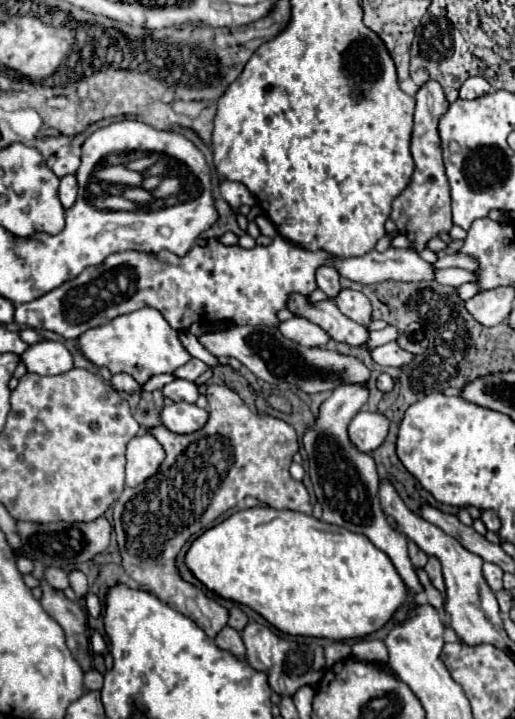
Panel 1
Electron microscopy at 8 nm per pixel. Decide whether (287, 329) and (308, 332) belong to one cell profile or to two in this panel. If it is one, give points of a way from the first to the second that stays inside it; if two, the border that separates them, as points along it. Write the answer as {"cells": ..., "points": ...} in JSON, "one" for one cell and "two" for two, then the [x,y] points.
{"cells":"one","points":[[298,329]]}

